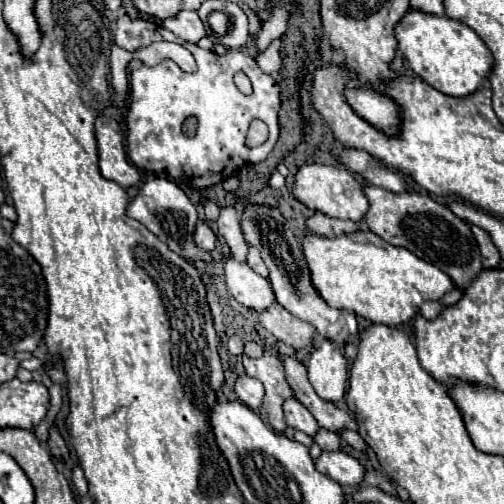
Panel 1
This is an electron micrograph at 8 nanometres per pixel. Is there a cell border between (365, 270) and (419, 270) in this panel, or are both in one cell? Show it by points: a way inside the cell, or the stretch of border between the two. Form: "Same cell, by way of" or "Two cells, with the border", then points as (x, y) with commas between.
Same cell, by way of (368, 269)

